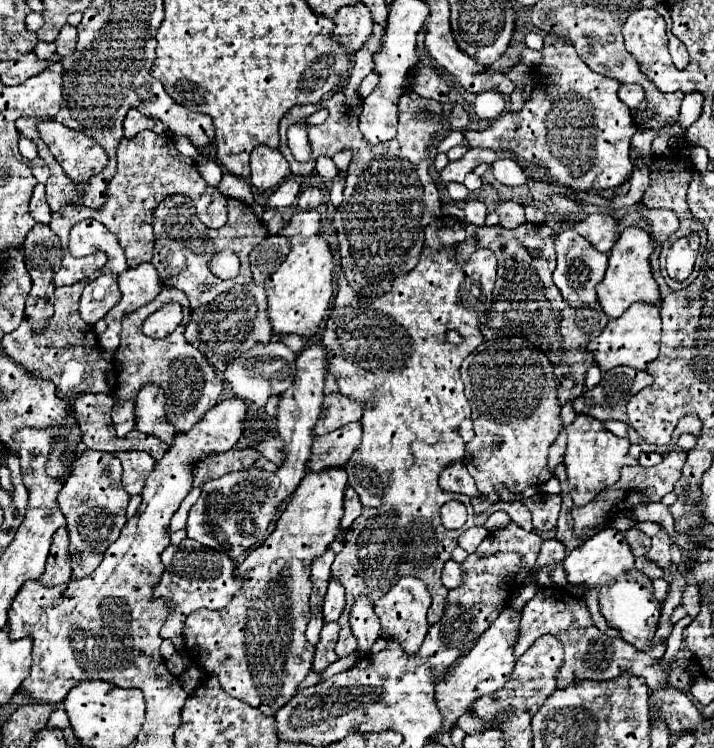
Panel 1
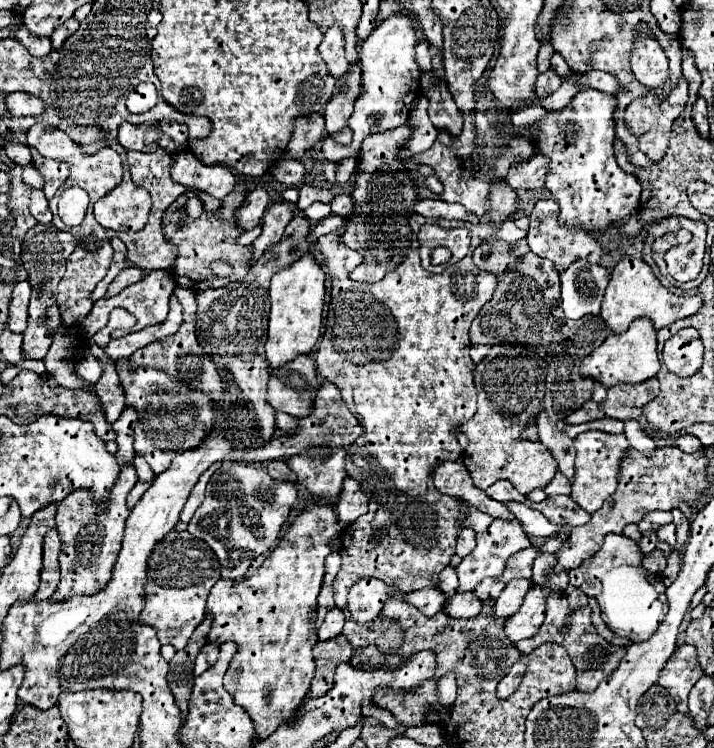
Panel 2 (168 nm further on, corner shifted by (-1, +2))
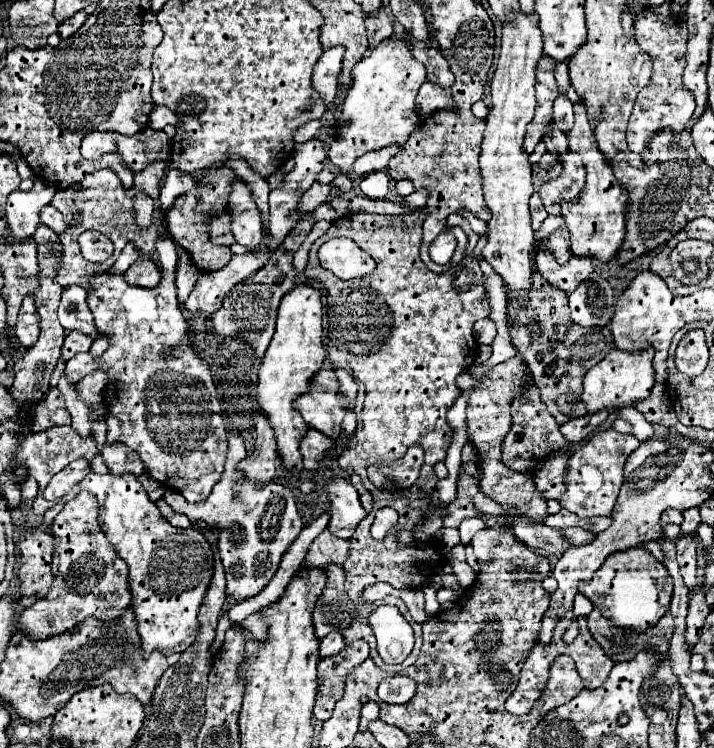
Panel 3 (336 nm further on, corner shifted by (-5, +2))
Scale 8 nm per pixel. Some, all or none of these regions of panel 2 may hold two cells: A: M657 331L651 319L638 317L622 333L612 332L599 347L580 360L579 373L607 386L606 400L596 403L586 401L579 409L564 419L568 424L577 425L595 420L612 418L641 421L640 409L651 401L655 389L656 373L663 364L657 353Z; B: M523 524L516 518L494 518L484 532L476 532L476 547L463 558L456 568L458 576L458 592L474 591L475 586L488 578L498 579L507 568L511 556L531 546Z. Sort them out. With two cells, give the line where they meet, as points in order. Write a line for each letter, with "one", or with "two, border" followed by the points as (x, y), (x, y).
A: two, border (656, 376), (635, 383), (620, 381), (608, 388)
B: one

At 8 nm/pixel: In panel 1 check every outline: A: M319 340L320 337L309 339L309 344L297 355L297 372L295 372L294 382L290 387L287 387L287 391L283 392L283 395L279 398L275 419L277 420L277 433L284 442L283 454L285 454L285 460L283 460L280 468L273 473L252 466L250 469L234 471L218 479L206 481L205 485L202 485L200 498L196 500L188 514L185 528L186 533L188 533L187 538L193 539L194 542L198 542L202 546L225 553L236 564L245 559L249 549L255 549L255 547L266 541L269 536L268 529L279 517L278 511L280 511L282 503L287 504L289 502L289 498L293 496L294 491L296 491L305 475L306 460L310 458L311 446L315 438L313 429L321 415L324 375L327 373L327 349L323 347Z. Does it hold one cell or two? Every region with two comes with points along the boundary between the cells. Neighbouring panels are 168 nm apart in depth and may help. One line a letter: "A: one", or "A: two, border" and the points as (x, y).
A: one

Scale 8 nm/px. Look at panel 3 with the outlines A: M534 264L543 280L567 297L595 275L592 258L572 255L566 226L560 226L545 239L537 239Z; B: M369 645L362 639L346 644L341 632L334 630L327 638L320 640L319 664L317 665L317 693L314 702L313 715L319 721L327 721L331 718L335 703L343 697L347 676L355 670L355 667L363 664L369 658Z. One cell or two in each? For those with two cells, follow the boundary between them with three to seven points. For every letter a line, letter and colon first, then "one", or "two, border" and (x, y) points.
A: two, border (536, 252), (548, 251), (561, 265), (567, 262), (572, 255)
B: two, border (346, 644), (334, 655), (320, 659)

